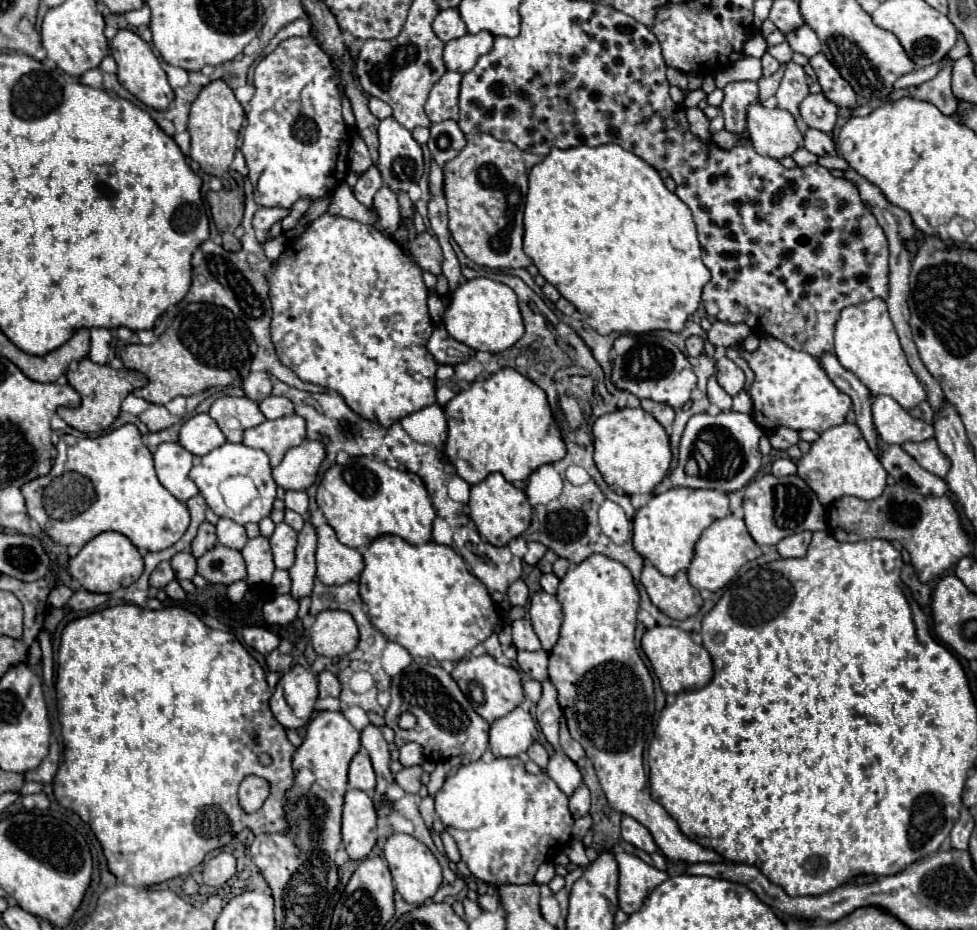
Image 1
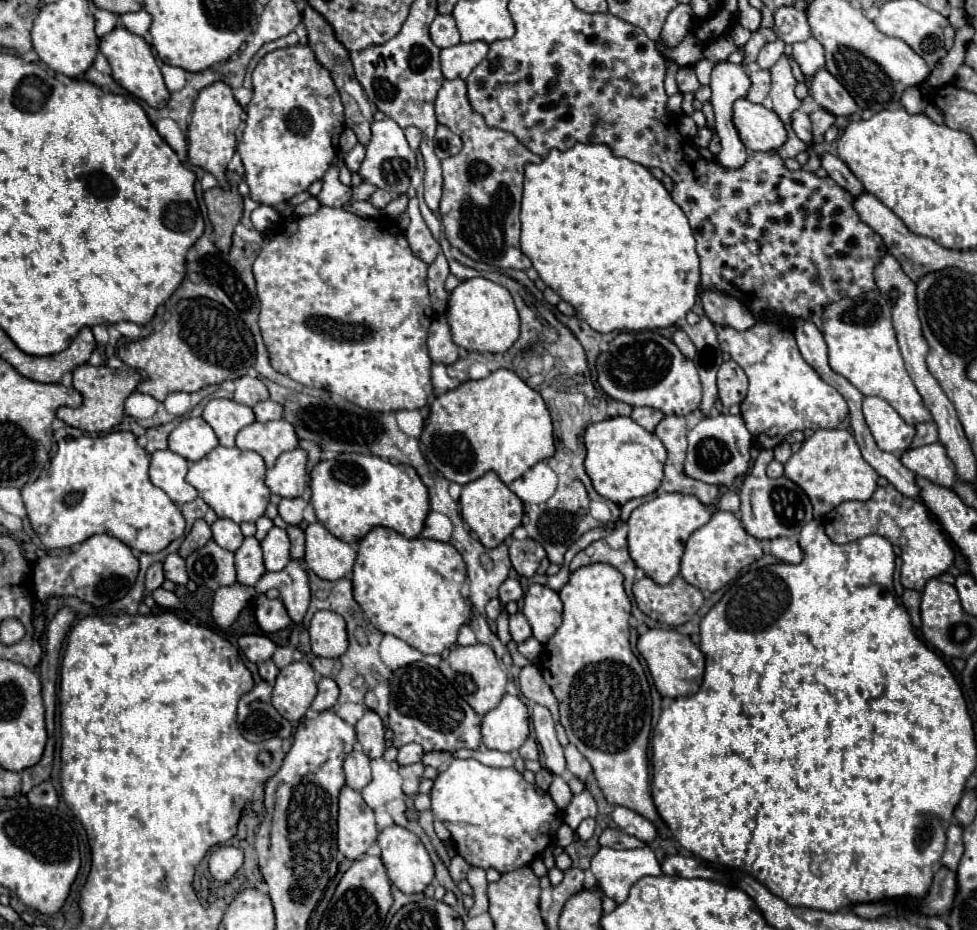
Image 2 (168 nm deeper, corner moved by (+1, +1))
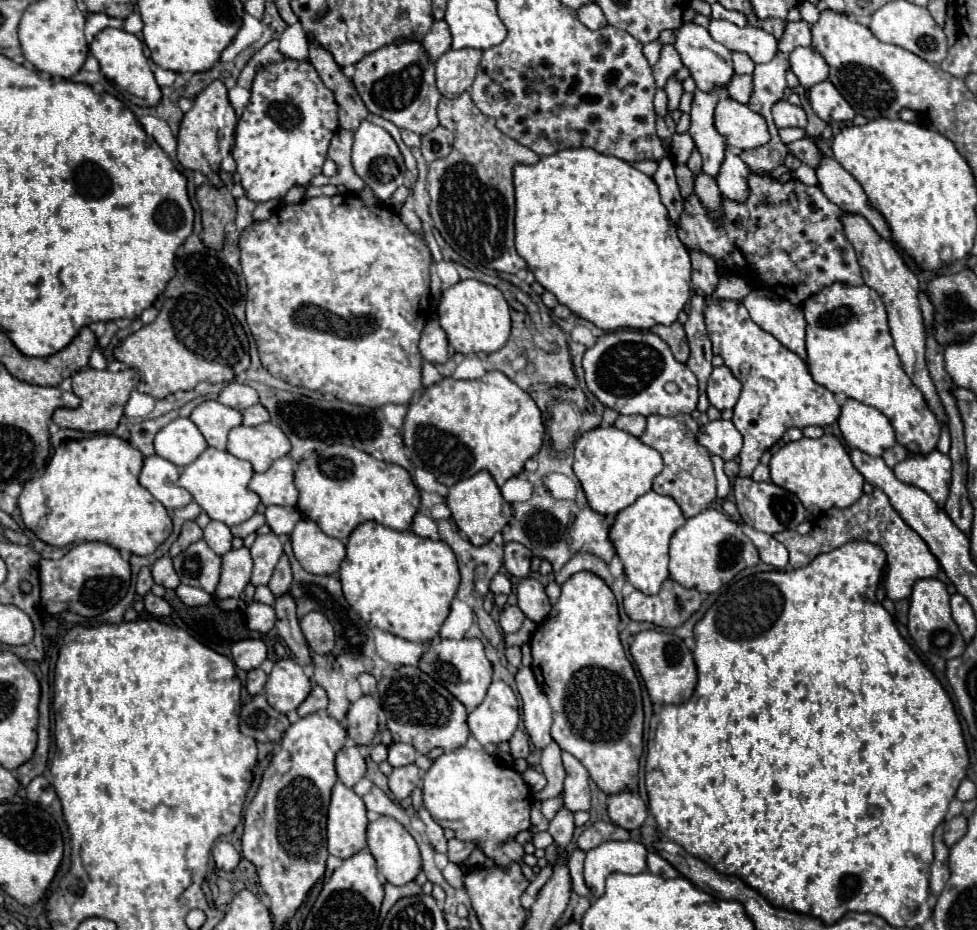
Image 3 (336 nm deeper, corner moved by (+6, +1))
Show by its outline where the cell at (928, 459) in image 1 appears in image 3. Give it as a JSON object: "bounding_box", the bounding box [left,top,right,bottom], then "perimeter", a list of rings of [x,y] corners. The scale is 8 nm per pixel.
{"bounding_box":[894,451,952,507],"perimeter":[[[940,451],[928,455],[914,455],[894,467],[894,475],[908,485],[914,485],[926,491],[938,507],[944,507],[944,501],[950,491],[950,471],[952,461]]]}

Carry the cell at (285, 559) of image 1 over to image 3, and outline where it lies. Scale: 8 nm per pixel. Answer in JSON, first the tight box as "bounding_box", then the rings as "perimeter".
{"bounding_box":[250,533,282,587],"perimeter":[[[274,533],[258,535],[250,553],[252,553],[252,561],[254,561],[250,583],[254,587],[268,585],[268,581],[274,573],[274,567],[276,567],[278,559],[282,557],[282,543],[278,541],[278,537]]]}

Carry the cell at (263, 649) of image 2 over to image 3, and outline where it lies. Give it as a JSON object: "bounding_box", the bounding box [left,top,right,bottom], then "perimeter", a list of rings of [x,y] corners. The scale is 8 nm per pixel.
{"bounding_box":[232,639,266,671],"perimeter":[[[244,639],[232,645],[232,659],[234,665],[242,671],[258,669],[260,663],[266,659],[266,645],[258,639]]]}

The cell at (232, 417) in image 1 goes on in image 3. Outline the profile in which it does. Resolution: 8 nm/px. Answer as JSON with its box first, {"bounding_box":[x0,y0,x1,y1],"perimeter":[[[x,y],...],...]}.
{"bounding_box":[190,401,242,449],"perimeter":[[[204,401],[192,411],[190,421],[200,429],[210,447],[226,449],[228,431],[242,425],[242,415],[218,401]]]}

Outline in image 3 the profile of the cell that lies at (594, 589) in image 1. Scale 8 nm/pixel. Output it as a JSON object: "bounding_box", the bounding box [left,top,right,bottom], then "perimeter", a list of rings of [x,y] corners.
{"bounding_box":[530,573,642,793],"perimeter":[[[576,573],[562,585],[562,595],[548,613],[546,621],[538,625],[530,639],[532,649],[532,671],[546,693],[550,707],[554,711],[552,723],[552,739],[558,743],[562,751],[574,755],[590,773],[592,781],[606,793],[634,791],[638,785],[638,763],[642,757],[642,697],[640,683],[636,673],[626,659],[624,647],[618,635],[618,605],[612,597],[612,591],[600,577],[592,577],[592,573]]]}

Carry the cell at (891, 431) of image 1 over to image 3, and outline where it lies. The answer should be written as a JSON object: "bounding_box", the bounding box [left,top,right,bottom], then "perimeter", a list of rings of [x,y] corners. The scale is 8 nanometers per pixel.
{"bounding_box":[838,399,896,457],"perimeter":[[[846,399],[838,417],[840,433],[848,447],[860,449],[872,457],[880,457],[896,445],[894,429],[884,413],[854,399]]]}

